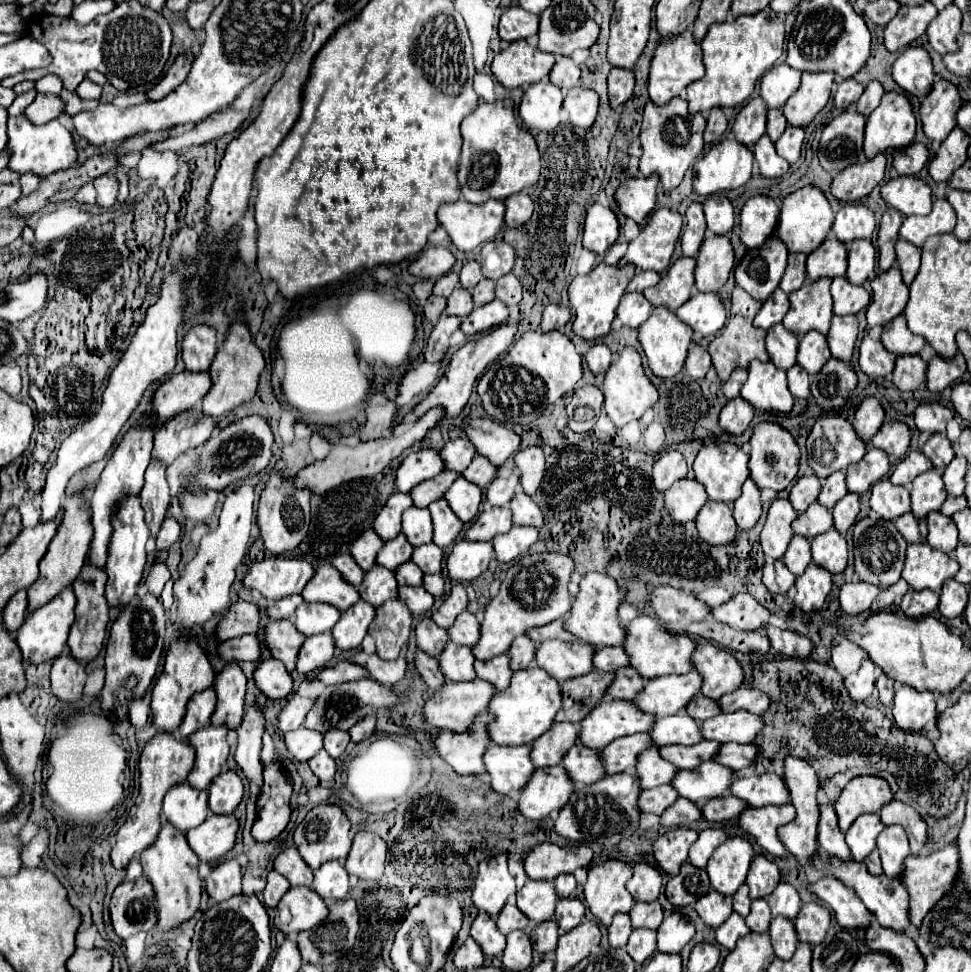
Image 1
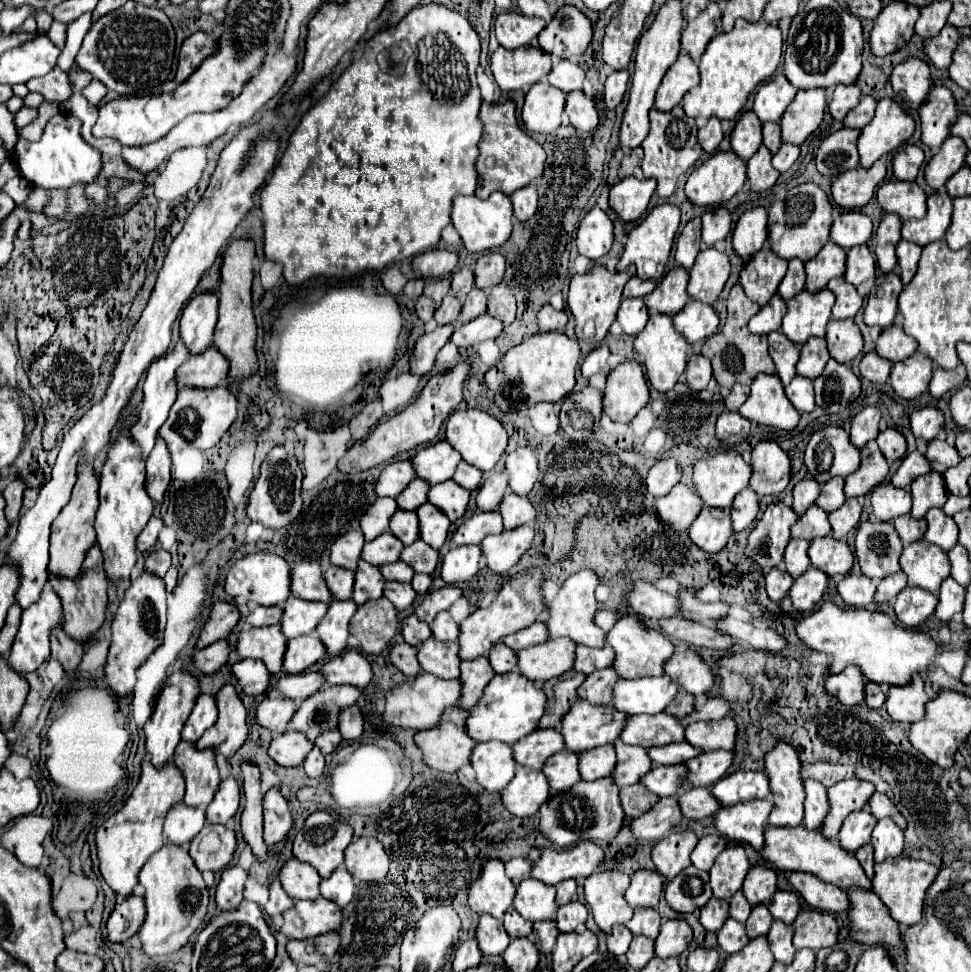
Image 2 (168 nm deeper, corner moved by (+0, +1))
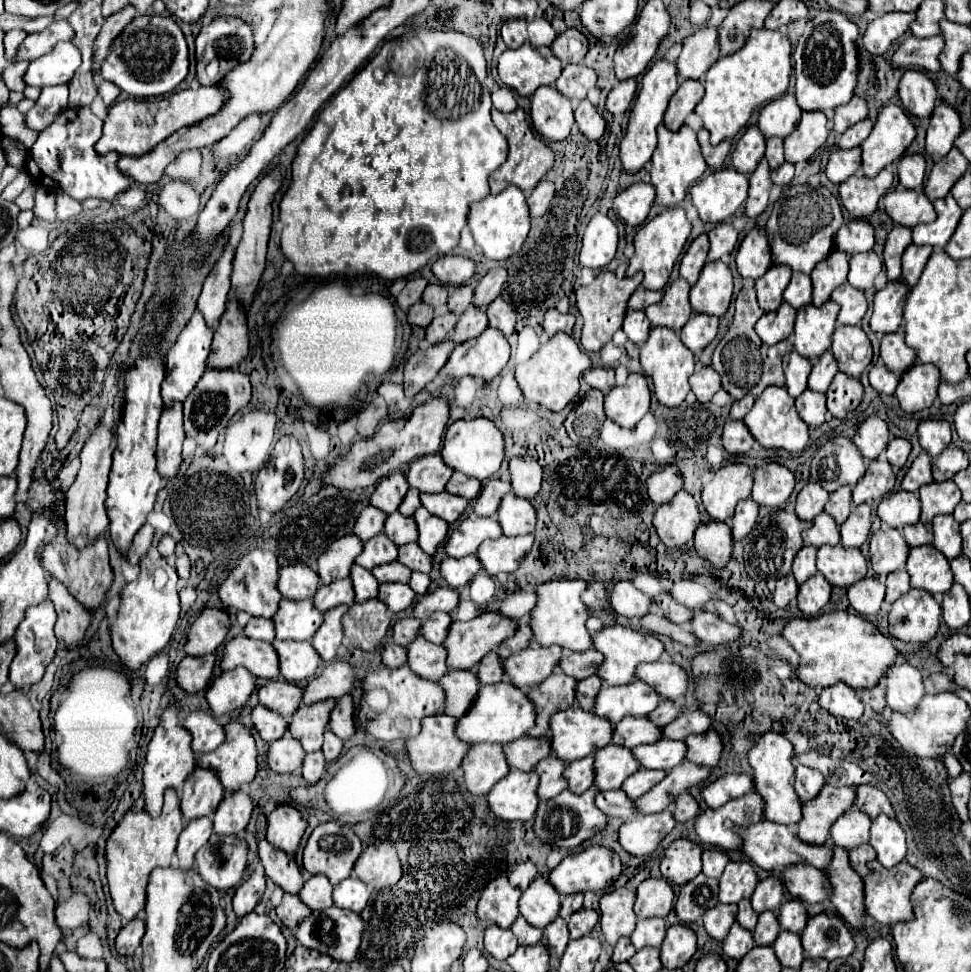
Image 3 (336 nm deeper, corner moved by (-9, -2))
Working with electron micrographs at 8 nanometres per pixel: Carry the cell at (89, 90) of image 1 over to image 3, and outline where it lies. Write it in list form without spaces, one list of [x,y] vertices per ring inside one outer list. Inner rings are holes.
[[[101,81],[97,91],[99,91],[99,95],[103,97],[103,101],[105,101],[105,105],[107,105],[107,107],[109,107],[109,105],[117,99],[117,95],[121,93],[121,89],[117,89],[117,87],[115,87],[113,83],[109,83],[109,81]]]

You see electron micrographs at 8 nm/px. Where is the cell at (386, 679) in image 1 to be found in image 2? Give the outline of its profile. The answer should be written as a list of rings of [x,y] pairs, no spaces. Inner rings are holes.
[[[346,650],[340,656],[334,656],[322,666],[322,672],[326,676],[324,688],[332,684],[352,684],[358,688],[366,688],[374,678],[370,662],[356,650]]]

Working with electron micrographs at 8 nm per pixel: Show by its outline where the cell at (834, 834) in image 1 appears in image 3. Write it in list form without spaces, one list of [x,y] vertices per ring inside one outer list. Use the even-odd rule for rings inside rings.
[[[797,765],[795,777],[793,777],[793,787],[795,787],[795,793],[803,801],[813,799],[821,791],[823,785],[825,785],[825,779],[821,777],[821,773],[817,773],[815,769],[809,769],[805,765]]]

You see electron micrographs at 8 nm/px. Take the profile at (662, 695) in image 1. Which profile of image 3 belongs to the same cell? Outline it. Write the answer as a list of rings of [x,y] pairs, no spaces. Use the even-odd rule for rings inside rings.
[[[633,681],[619,687],[601,687],[593,705],[593,715],[619,723],[627,715],[645,715],[659,705],[659,695],[643,681]]]

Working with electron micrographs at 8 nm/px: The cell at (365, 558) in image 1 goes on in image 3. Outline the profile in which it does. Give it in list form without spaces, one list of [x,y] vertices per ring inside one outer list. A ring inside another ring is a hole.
[[[345,535],[317,559],[317,575],[323,585],[329,585],[335,579],[349,577],[349,569],[355,557],[363,551],[363,543],[355,535]]]

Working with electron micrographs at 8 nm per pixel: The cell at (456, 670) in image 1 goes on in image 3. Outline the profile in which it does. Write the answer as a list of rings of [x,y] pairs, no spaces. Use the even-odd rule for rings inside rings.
[[[419,635],[417,641],[407,647],[407,665],[419,677],[425,677],[427,681],[437,681],[441,675],[447,673],[445,647],[433,645]]]

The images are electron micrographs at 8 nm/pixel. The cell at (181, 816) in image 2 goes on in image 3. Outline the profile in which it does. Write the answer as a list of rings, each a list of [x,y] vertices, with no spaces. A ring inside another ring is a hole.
[[[207,817],[189,821],[183,827],[183,831],[179,835],[179,843],[177,843],[177,857],[179,857],[181,871],[193,867],[195,853],[209,841],[211,833],[213,833],[213,825],[211,825],[211,819],[207,819]]]

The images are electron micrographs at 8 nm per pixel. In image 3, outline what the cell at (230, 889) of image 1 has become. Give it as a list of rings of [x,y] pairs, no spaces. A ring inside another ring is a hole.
[[[251,873],[235,891],[233,895],[233,911],[237,917],[243,917],[245,913],[251,913],[257,903],[261,901],[265,891],[265,877],[259,873]]]

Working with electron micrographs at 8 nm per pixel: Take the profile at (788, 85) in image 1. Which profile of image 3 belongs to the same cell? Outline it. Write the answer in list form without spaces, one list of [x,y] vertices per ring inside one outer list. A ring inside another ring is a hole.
[[[783,95],[763,107],[759,113],[759,131],[769,137],[781,137],[785,139],[793,129],[797,129],[801,121],[801,109],[797,107],[797,101],[793,95]]]

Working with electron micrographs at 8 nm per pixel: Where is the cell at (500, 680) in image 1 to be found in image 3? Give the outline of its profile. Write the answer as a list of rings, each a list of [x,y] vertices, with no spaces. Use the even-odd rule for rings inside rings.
[[[451,669],[437,681],[445,689],[445,709],[443,713],[449,713],[451,717],[463,717],[469,711],[469,705],[477,697],[479,681],[477,675],[463,669]]]

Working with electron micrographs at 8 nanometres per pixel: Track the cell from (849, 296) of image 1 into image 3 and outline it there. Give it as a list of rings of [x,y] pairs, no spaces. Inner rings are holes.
[[[845,283],[831,293],[831,299],[835,303],[839,303],[839,307],[841,307],[841,311],[837,315],[839,325],[859,325],[861,323],[861,319],[867,311],[867,301],[865,301],[865,295],[861,289],[855,289],[849,283]]]

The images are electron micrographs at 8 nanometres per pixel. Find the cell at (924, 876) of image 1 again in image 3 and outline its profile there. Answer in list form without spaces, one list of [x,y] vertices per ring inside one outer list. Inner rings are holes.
[[[877,861],[869,865],[869,875],[863,879],[863,893],[865,893],[865,915],[873,917],[883,925],[891,925],[897,921],[913,919],[913,905],[911,905],[911,891],[923,879],[921,871],[911,867],[909,863],[901,861],[893,869],[885,869]]]

